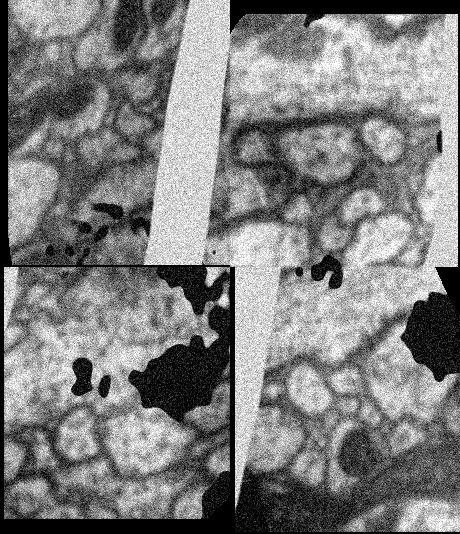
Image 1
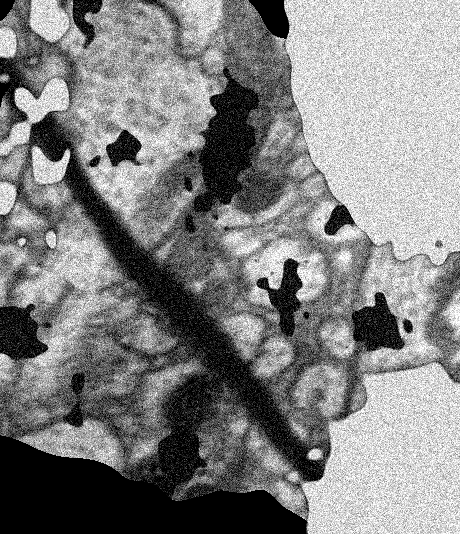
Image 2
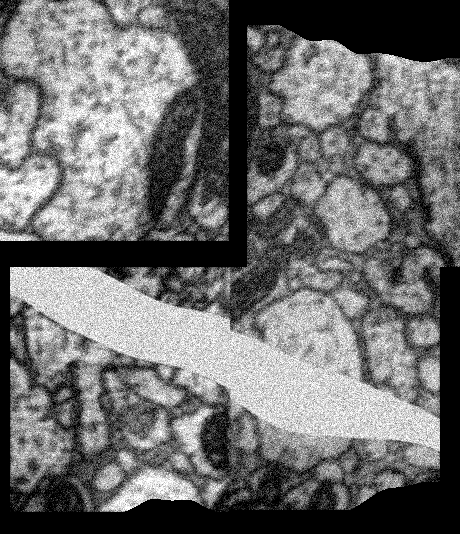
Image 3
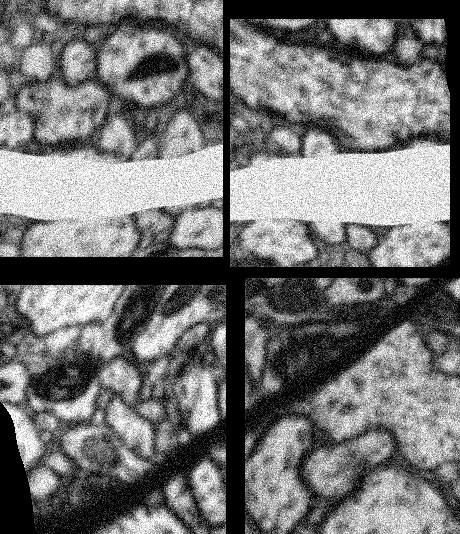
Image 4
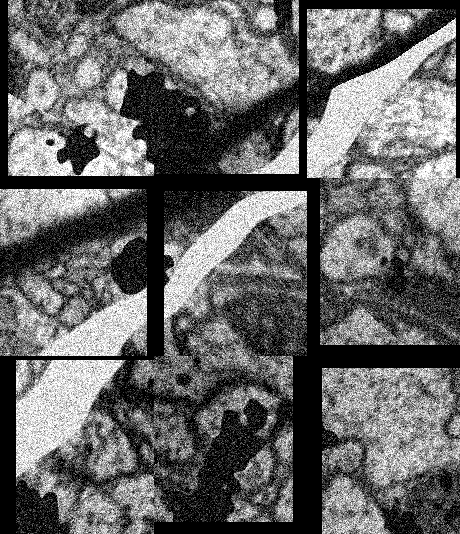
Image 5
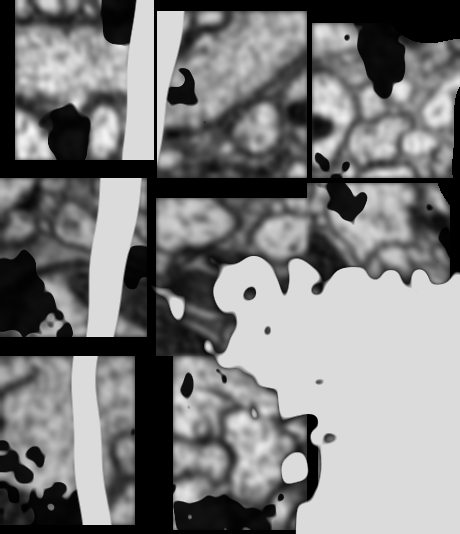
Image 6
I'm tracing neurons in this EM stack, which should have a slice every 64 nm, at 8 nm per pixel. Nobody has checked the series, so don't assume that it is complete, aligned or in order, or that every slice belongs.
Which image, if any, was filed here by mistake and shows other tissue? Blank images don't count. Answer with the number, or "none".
none

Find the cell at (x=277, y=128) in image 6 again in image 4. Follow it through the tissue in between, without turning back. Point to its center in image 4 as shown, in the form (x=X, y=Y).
(x=209, y=73)

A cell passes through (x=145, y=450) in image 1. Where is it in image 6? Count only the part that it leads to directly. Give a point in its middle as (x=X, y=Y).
(x=265, y=450)

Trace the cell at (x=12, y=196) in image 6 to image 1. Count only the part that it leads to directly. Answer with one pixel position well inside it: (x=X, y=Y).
(x=409, y=371)

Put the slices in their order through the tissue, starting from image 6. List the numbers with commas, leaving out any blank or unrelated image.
6, 5, 4, 3, 2, 1

